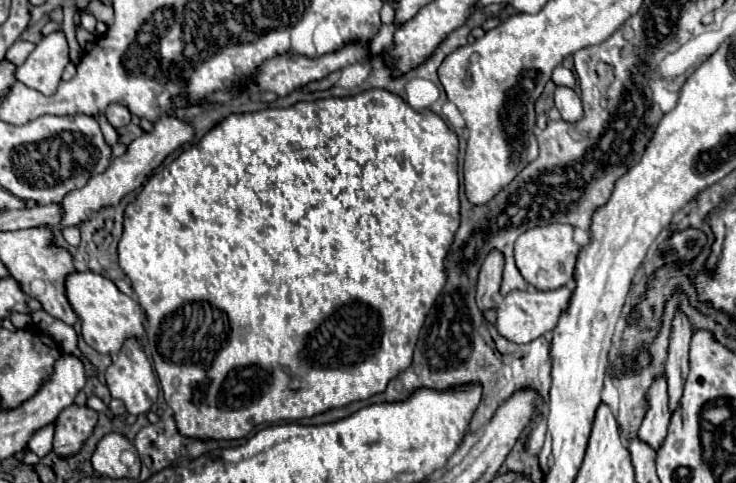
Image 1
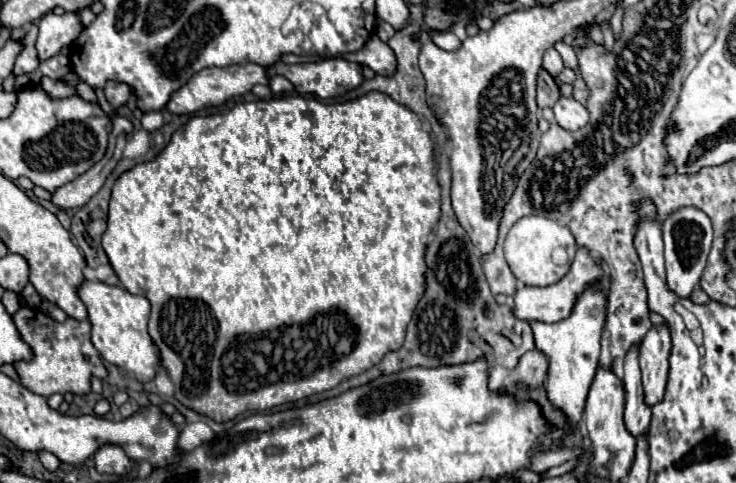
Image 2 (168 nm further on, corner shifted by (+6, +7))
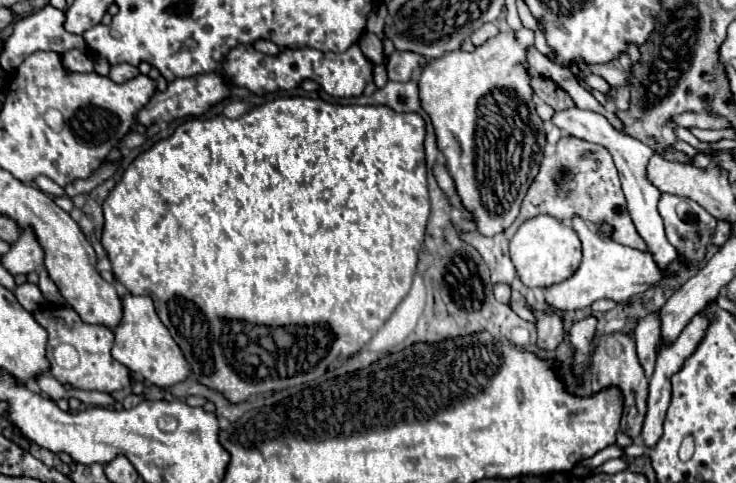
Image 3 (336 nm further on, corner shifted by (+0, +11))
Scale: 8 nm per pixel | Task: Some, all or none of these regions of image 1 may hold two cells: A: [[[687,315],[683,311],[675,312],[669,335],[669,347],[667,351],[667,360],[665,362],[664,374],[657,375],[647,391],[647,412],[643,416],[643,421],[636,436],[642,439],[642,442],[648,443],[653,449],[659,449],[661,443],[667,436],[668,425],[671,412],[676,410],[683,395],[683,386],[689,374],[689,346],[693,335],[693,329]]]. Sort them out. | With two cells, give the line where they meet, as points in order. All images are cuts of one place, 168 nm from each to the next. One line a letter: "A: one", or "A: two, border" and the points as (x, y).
A: two, border (665, 373), (667, 393), (670, 412)

